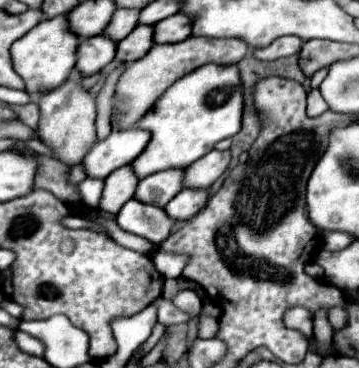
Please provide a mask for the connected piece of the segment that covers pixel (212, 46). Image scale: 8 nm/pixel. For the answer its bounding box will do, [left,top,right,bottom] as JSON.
[113,36,247,130]

